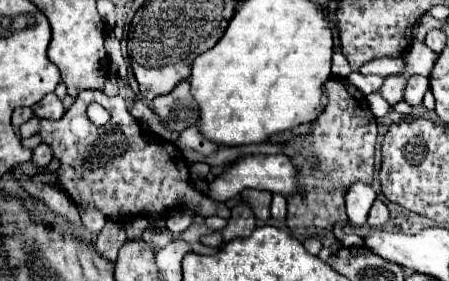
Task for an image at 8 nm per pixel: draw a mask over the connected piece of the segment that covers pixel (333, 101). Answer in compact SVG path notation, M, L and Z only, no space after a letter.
M330 77L326 83L328 105L318 115L314 129L308 135L292 137L282 149L292 157L300 173L302 193L288 197L288 229L298 237L318 235L320 229L332 229L340 219L346 219L344 197L356 181L372 185L374 177L374 147L376 147L376 117L372 115L366 97L352 83Z

